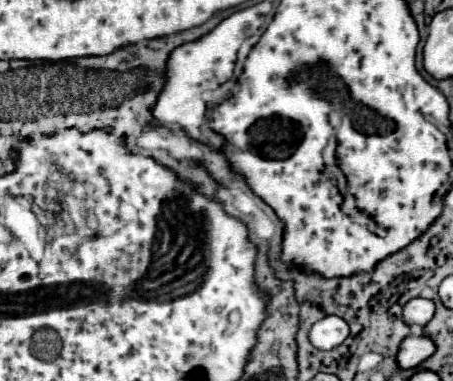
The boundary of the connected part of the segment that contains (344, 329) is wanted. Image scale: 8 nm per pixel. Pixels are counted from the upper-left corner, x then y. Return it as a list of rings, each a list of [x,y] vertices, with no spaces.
[[[325,315],[317,321],[311,331],[309,339],[313,346],[324,351],[329,351],[343,343],[349,337],[349,325],[337,315]]]

